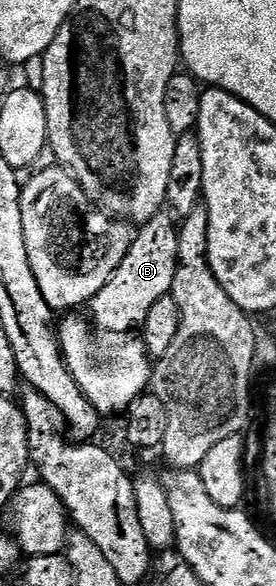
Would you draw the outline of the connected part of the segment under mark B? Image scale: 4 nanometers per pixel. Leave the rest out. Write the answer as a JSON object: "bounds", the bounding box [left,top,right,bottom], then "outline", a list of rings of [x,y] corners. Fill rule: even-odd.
{"bounds":[88,213,178,336],"outline":[[[163,213],[137,230],[124,261],[120,261],[108,285],[104,285],[88,304],[89,318],[99,332],[111,331],[114,335],[125,336],[130,333],[125,331],[141,328],[148,317],[148,309],[152,309],[160,297],[170,294],[178,268],[178,229],[175,216]]]}

